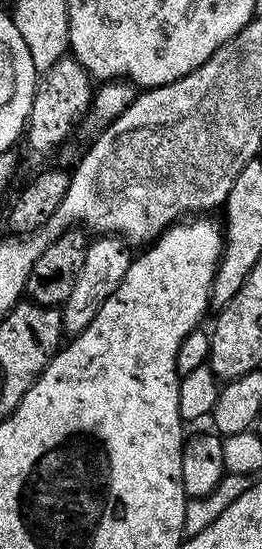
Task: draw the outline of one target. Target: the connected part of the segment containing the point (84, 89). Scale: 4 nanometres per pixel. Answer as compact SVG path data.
M72 57L57 60L37 80L37 91L33 95L27 130L23 135L24 142L29 142L33 151L49 151L59 146L72 133L73 126L84 115L90 114L94 90L94 80L79 60Z

